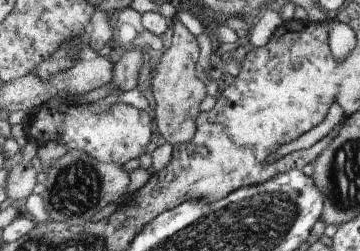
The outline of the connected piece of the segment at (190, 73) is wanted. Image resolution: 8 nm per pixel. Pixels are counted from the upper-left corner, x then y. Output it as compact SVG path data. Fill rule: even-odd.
M175 19L171 46L159 56L153 71L151 92L156 101L158 131L172 146L191 141L196 132L199 104L208 94L206 85L197 77L199 54L197 36L179 19Z

